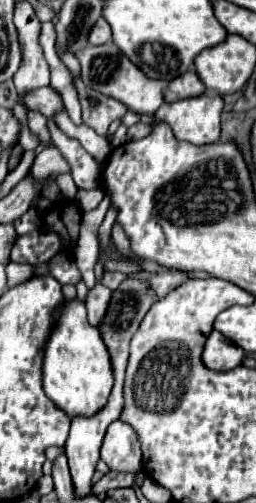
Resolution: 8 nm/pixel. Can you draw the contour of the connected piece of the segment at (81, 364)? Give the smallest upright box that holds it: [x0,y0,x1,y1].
[42,299,114,417]

